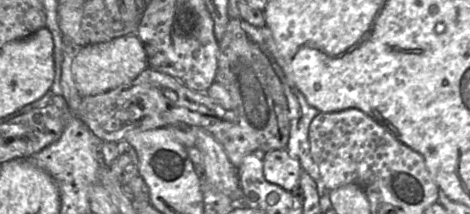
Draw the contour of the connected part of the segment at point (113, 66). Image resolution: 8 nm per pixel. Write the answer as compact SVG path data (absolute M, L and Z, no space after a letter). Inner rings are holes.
M136 34L81 47L71 65L73 79L82 97L98 95L128 84L147 68L146 52Z

